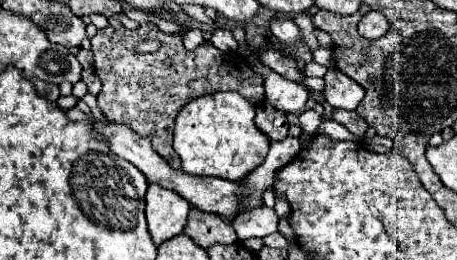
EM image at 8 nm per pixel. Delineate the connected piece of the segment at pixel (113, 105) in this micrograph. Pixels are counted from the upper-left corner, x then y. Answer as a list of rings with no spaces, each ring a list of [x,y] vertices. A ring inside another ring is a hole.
[[[141,23],[137,29],[105,27],[91,39],[93,67],[103,83],[97,95],[97,105],[109,121],[129,125],[141,137],[151,139],[151,147],[173,169],[181,169],[179,157],[171,147],[173,125],[177,113],[197,97],[217,91],[237,91],[255,107],[265,101],[263,79],[253,73],[249,63],[237,53],[219,51],[213,43],[205,41],[195,51],[187,51],[183,45],[183,33],[165,33],[155,23]],[[155,39],[161,47],[155,53],[137,53],[135,47],[143,41]]]

